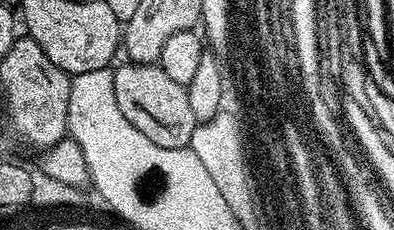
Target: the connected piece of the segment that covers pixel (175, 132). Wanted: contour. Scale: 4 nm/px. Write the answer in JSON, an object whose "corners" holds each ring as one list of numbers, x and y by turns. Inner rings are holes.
{"corners":[[123,62,120,68,114,69,114,74,113,90,121,114,125,114,125,118,129,118,129,122,149,138,149,142,166,148,188,147,197,121,189,107,189,94,184,85,173,82,158,63]]}

